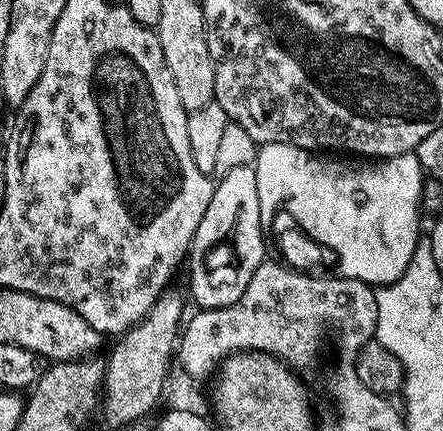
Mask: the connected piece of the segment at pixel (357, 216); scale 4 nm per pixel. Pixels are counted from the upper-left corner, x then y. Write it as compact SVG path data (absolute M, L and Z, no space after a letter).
M265 143L259 147L253 166L257 173L257 201L264 216L275 213L278 208L287 208L311 235L319 235L323 243L331 243L331 247L339 251L347 279L386 285L405 273L421 241L419 213L423 206L425 172L415 151L388 159L360 161L355 157L324 157L292 143Z

